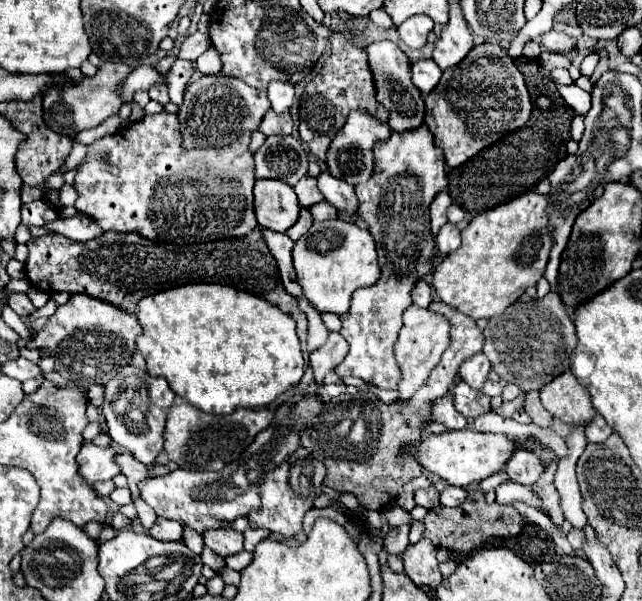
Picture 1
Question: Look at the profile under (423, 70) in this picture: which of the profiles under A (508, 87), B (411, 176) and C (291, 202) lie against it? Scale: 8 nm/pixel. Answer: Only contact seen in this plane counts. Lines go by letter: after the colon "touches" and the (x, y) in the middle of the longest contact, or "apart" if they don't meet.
A: touches (435, 85)
B: apart
C: apart

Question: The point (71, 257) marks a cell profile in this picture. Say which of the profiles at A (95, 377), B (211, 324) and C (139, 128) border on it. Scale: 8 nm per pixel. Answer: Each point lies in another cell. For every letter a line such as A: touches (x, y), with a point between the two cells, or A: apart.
A: touches (105, 302)
B: touches (233, 288)
C: touches (175, 243)

